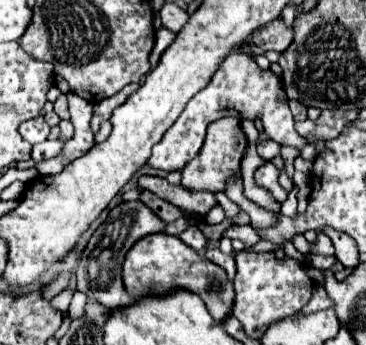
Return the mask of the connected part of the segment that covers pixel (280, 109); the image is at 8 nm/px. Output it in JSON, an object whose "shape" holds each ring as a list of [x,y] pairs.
{"shape":[[[244,44],[230,50],[226,58],[222,58],[216,74],[208,82],[208,86],[198,92],[184,108],[176,124],[172,124],[162,142],[152,148],[152,156],[148,160],[150,166],[160,168],[160,170],[182,170],[188,160],[192,160],[204,142],[206,136],[206,126],[214,120],[226,118],[226,116],[236,116],[236,118],[246,118],[246,120],[260,120],[268,138],[282,144],[282,146],[292,146],[302,150],[308,142],[304,136],[300,136],[294,130],[294,120],[292,112],[288,108],[288,96],[282,86],[282,80],[272,72],[272,70],[262,70],[248,52],[242,52]]]}

